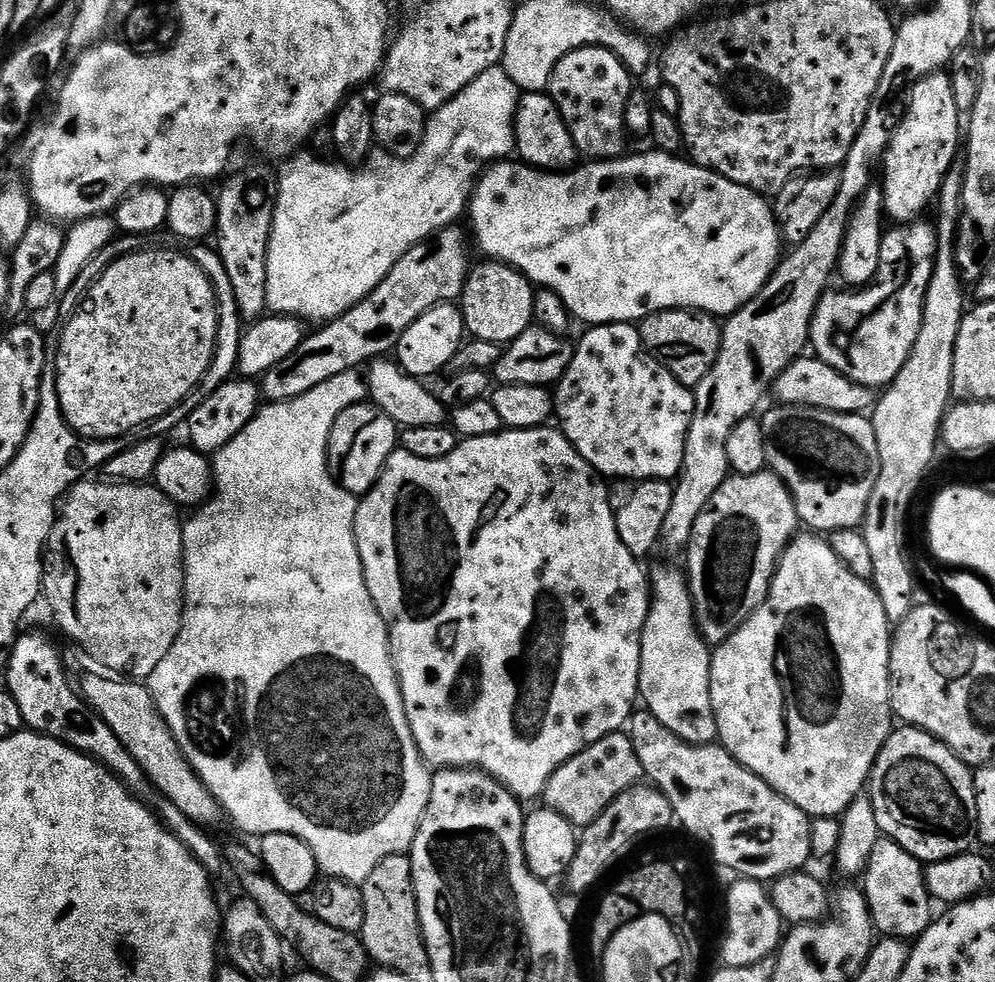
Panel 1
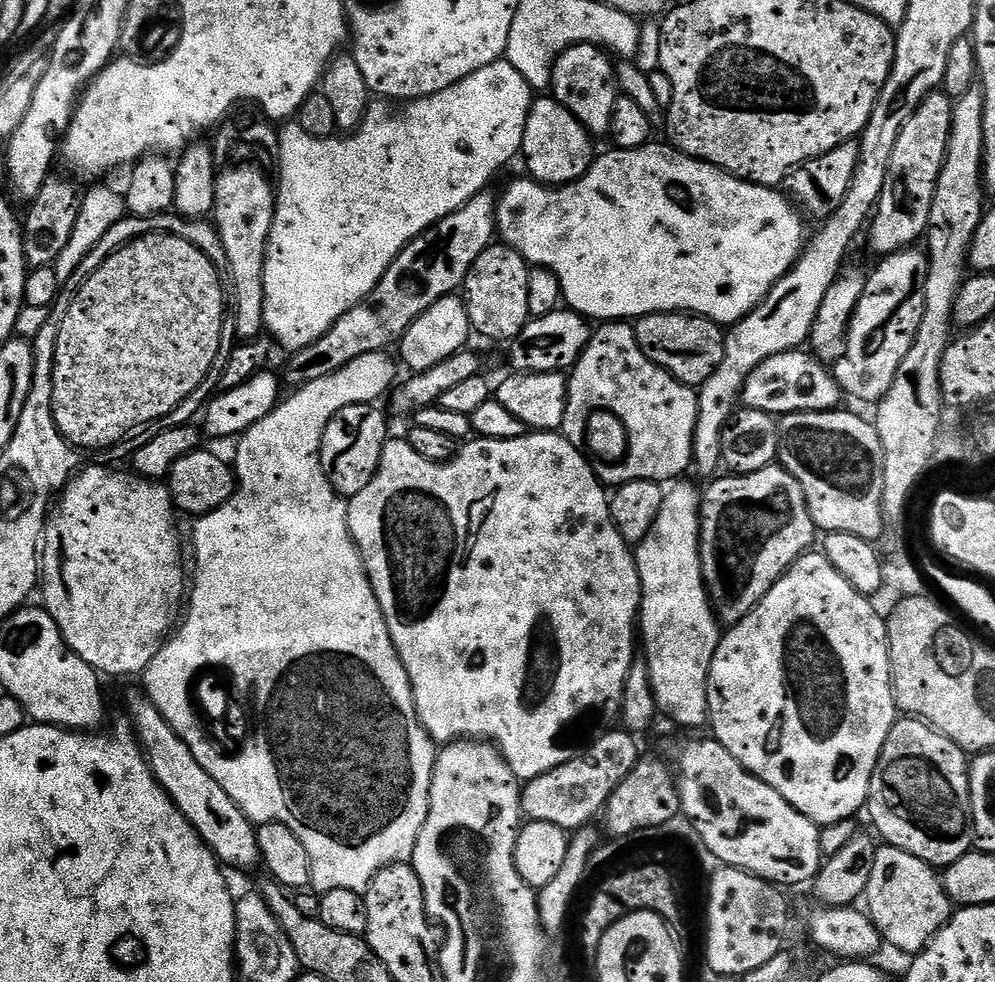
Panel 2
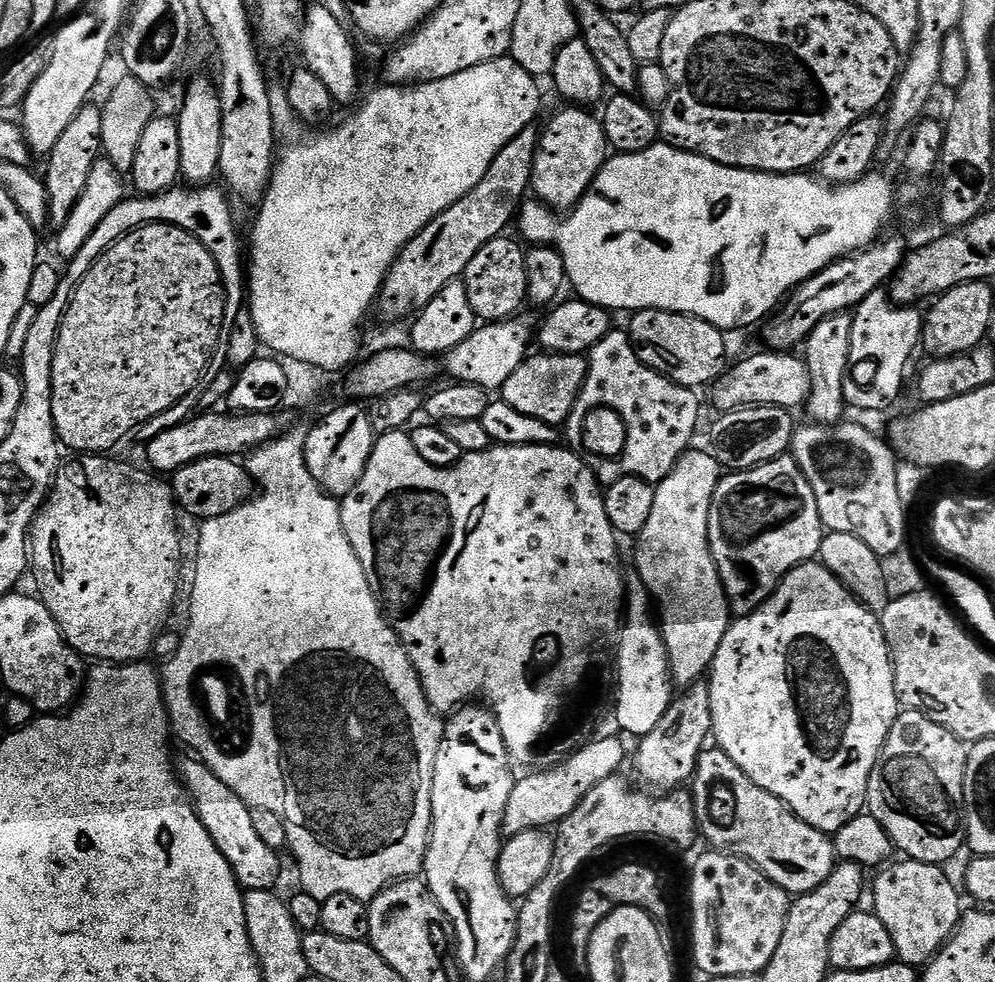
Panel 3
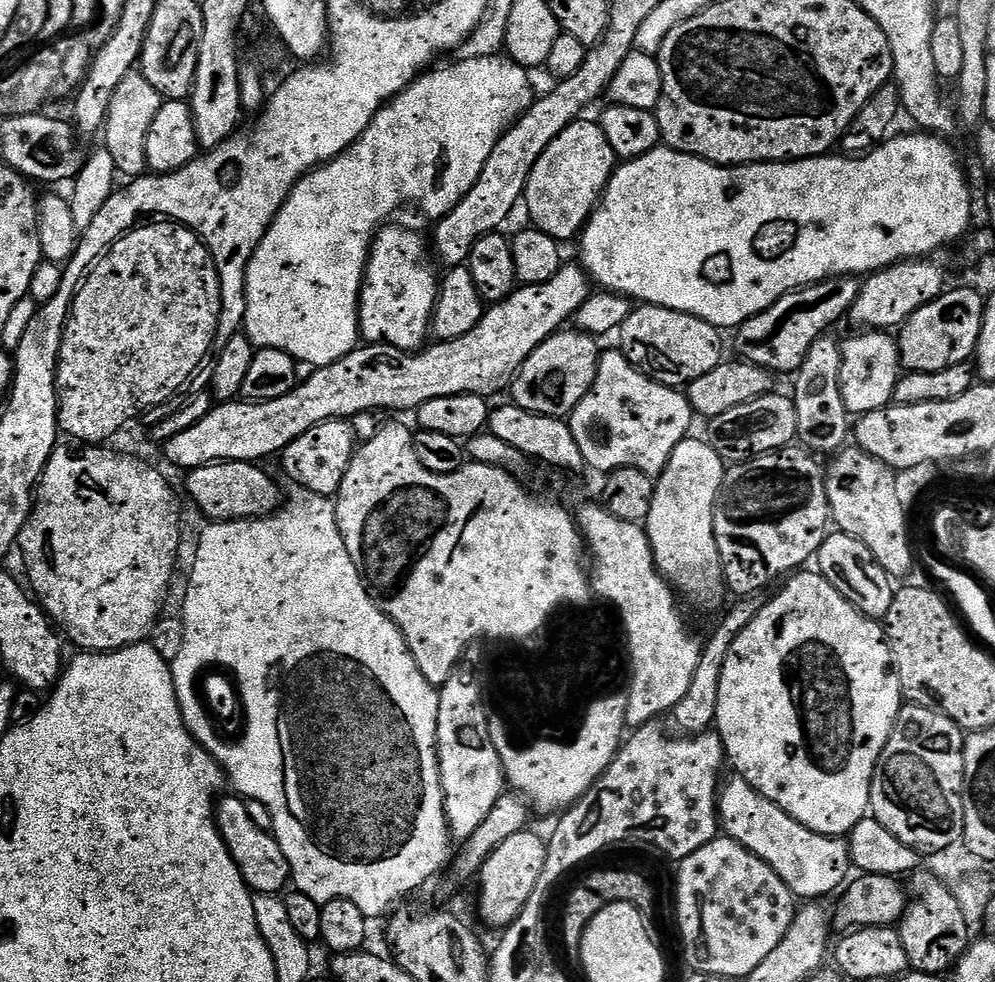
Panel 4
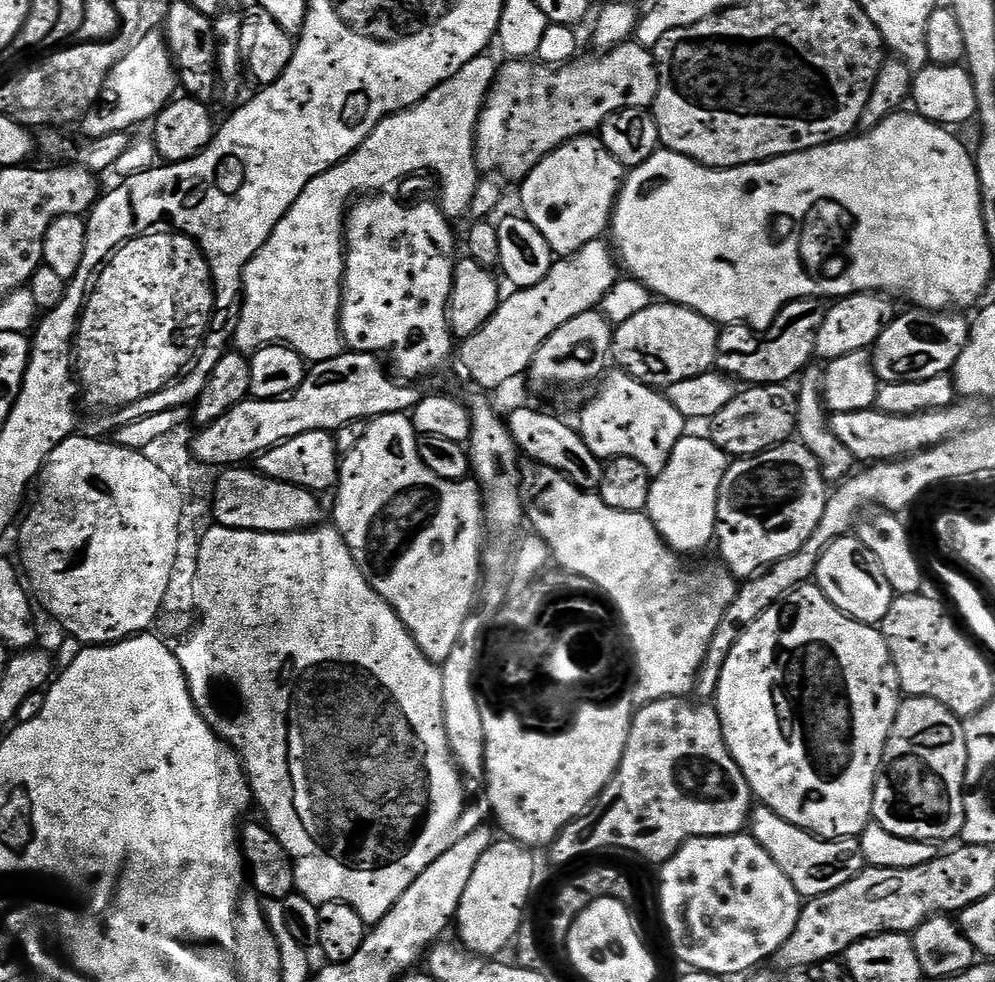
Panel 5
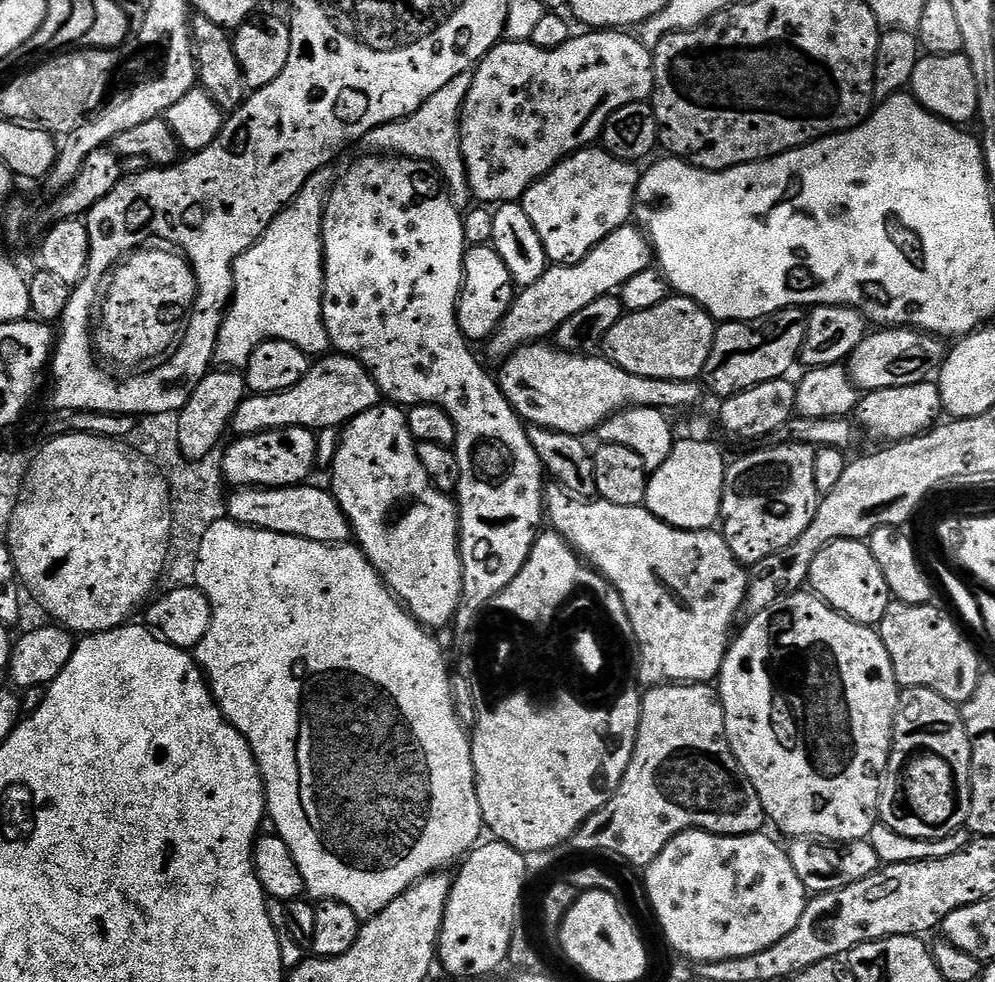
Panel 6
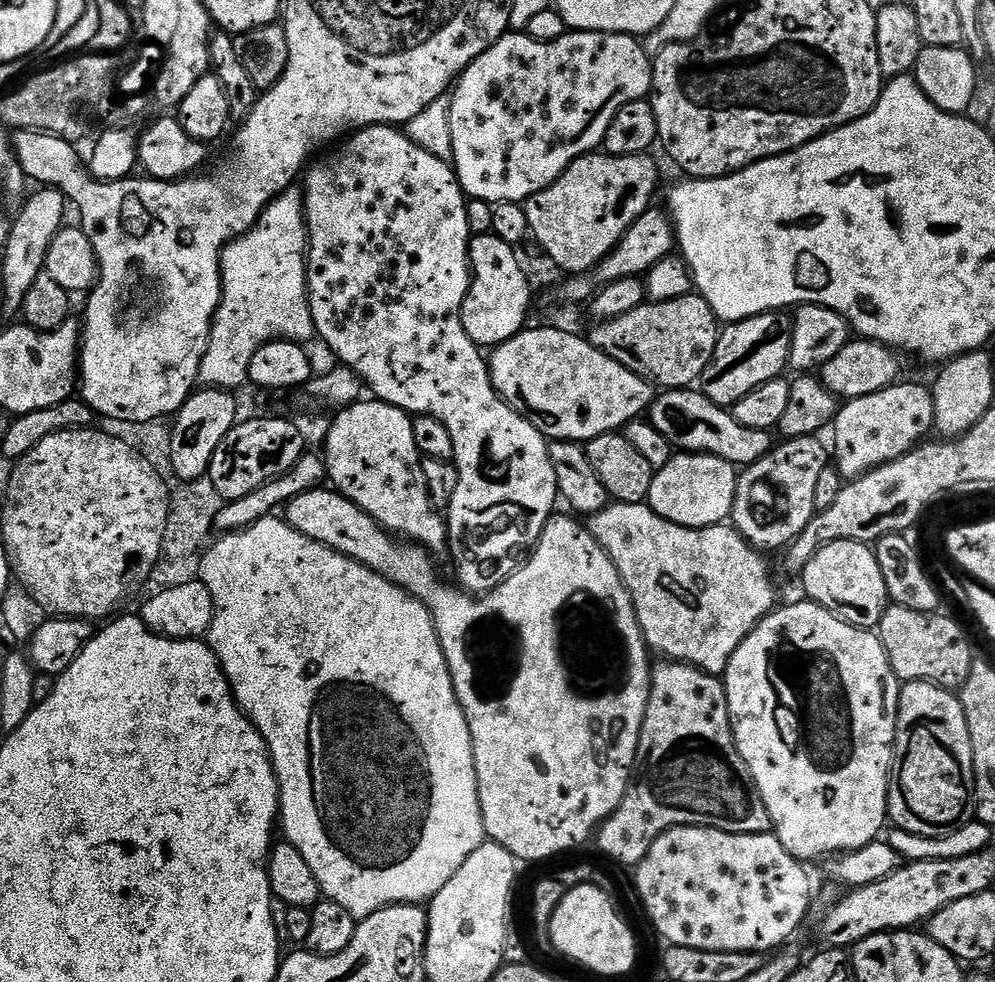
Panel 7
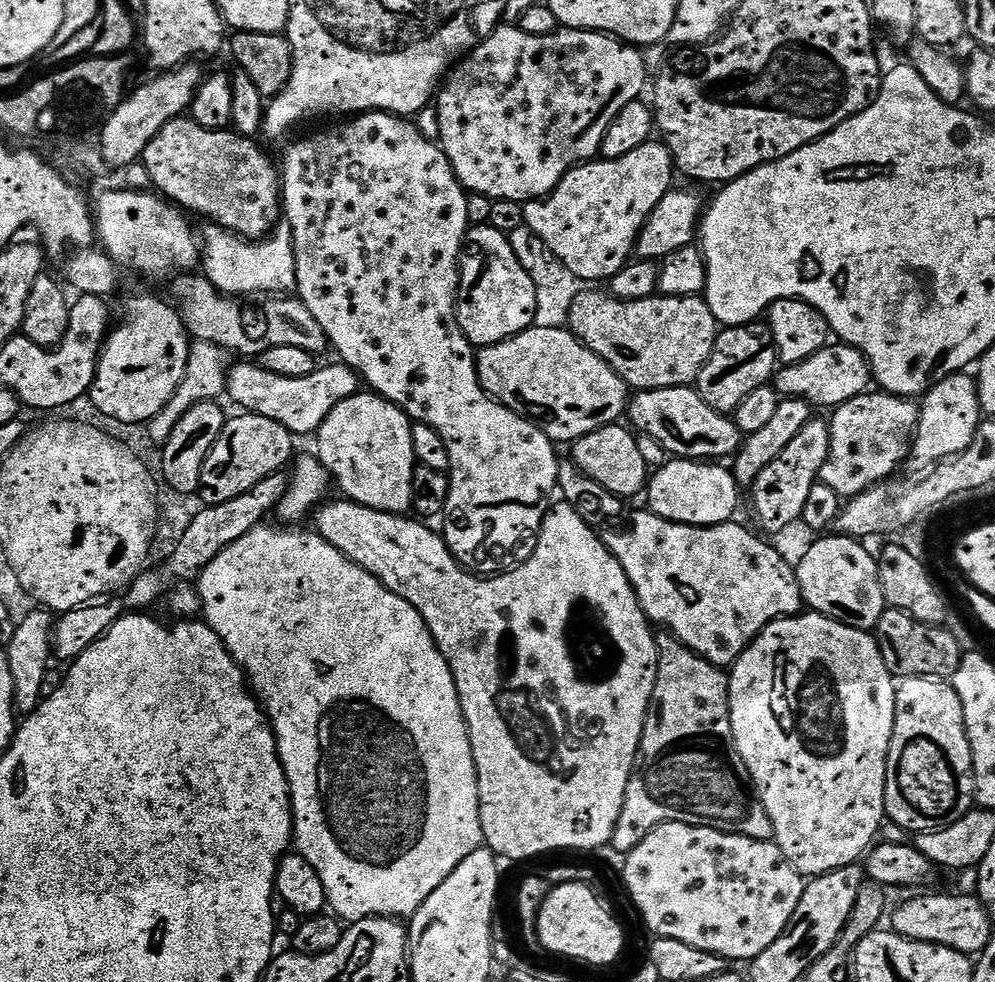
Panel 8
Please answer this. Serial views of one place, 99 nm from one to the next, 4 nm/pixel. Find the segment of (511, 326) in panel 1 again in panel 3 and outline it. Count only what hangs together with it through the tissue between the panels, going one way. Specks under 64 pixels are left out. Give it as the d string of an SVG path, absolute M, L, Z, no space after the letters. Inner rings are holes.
M495 236L486 242L486 246L482 246L482 250L470 258L470 266L466 266L464 271L462 283L466 286L466 295L470 298L477 321L497 324L499 320L511 320L528 300L526 248L519 239L511 240L510 236Z

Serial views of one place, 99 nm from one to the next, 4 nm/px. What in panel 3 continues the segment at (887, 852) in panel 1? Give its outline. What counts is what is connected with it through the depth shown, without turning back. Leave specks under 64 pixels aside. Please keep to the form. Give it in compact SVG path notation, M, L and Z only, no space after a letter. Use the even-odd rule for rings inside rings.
M907 858L898 860L883 865L875 873L876 881L870 884L871 907L882 926L890 930L890 938L894 938L896 960L902 964L924 966L944 949L958 931L962 915L961 893L958 888L956 893L951 878L944 873L941 865Z

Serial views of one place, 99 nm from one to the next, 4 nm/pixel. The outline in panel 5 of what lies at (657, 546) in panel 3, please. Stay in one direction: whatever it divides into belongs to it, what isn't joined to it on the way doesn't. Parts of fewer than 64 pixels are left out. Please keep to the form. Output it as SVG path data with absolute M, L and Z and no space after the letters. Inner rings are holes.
M685 434L674 446L674 454L670 454L670 462L666 462L666 470L658 474L652 481L650 498L646 514L654 522L660 537L675 551L681 554L700 554L704 547L713 543L716 535L716 503L718 490L722 486L722 478L726 474L730 458L707 435L692 436Z

